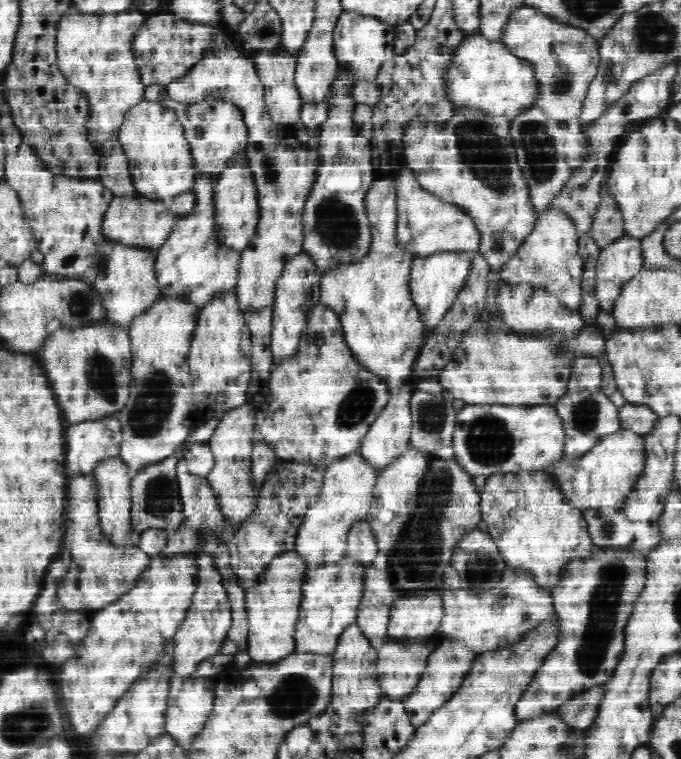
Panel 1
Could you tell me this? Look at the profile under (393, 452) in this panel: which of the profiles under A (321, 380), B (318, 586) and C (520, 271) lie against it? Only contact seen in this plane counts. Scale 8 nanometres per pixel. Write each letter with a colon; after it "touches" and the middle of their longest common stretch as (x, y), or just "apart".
A: touches (373, 421)
B: apart
C: apart

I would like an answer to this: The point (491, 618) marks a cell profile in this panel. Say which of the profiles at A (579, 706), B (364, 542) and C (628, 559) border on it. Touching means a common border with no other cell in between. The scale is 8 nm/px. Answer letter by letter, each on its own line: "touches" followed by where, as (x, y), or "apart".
A: apart
B: apart
C: touches (552, 602)

